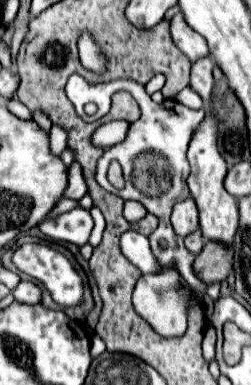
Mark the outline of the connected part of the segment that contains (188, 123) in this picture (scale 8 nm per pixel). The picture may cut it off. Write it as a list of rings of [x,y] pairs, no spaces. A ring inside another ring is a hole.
[[[72,75],[66,83],[66,95],[72,101],[76,113],[84,119],[84,121],[98,121],[100,117],[104,117],[110,109],[110,99],[116,91],[128,91],[135,101],[140,105],[141,115],[137,121],[134,121],[128,127],[126,139],[122,143],[116,143],[112,147],[104,149],[104,155],[98,159],[96,165],[96,181],[100,187],[104,187],[106,191],[122,197],[122,199],[134,199],[138,203],[142,203],[146,207],[148,213],[154,213],[160,219],[160,225],[154,233],[148,235],[150,247],[154,257],[158,259],[160,265],[174,265],[178,269],[178,273],[188,281],[188,285],[194,291],[204,291],[206,285],[200,283],[200,279],[196,279],[196,275],[192,275],[192,259],[194,255],[188,255],[188,251],[184,251],[184,241],[174,233],[172,225],[170,225],[170,213],[172,207],[178,201],[184,201],[190,197],[186,179],[190,175],[190,165],[186,159],[186,151],[188,151],[188,143],[192,141],[192,135],[196,131],[196,127],[204,121],[206,111],[204,109],[188,109],[186,105],[178,103],[178,113],[176,113],[176,101],[174,99],[166,99],[162,105],[154,103],[150,95],[146,92],[145,86],[140,83],[132,83],[130,79],[118,79],[118,81],[110,81],[110,83],[98,83],[92,85],[88,81],[84,81],[80,75]],[[86,103],[96,103],[98,111],[94,115],[86,115],[84,113],[84,105]],[[112,159],[118,159],[124,171],[124,179],[126,179],[126,187],[124,189],[116,189],[110,185],[110,181],[106,179],[106,171]],[[166,239],[168,241],[168,249],[160,249],[158,241]]]

